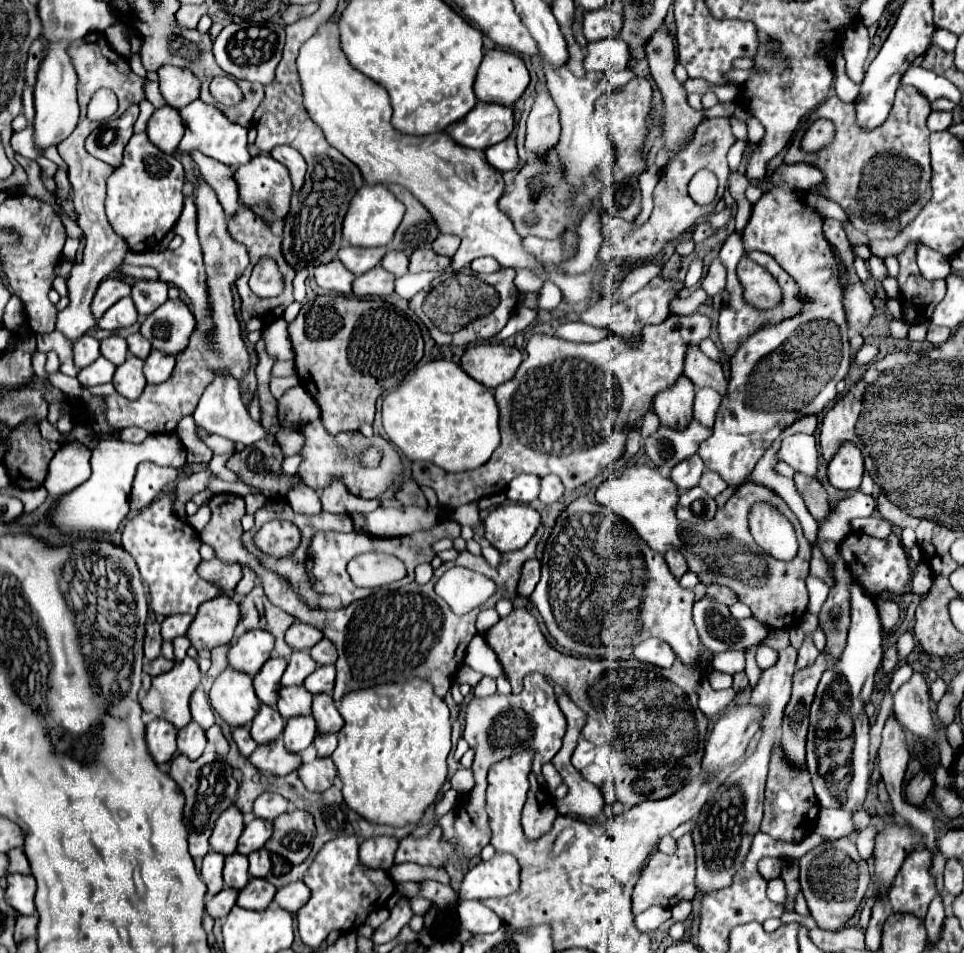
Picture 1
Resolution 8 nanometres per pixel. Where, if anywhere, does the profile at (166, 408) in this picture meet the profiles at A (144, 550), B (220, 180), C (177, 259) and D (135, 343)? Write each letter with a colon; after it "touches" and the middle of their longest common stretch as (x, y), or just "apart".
A: apart
B: touches (215, 193)
C: touches (204, 268)
D: apart

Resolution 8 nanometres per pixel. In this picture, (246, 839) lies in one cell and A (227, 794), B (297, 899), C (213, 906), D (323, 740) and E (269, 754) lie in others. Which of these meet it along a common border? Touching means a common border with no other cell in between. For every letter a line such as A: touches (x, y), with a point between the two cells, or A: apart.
A: apart
B: apart
C: apart
D: apart
E: apart

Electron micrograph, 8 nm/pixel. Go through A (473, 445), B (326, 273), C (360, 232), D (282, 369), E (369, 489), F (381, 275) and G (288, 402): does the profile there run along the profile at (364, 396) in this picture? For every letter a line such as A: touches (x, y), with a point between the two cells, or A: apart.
A: touches (400, 382)
B: touches (339, 294)
C: apart
D: touches (294, 367)
E: touches (336, 433)
F: touches (369, 298)
G: touches (312, 398)

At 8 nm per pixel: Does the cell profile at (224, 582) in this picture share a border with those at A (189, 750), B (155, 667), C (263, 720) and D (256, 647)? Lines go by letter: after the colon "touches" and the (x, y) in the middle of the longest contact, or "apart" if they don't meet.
A: apart
B: apart
C: apart
D: apart

